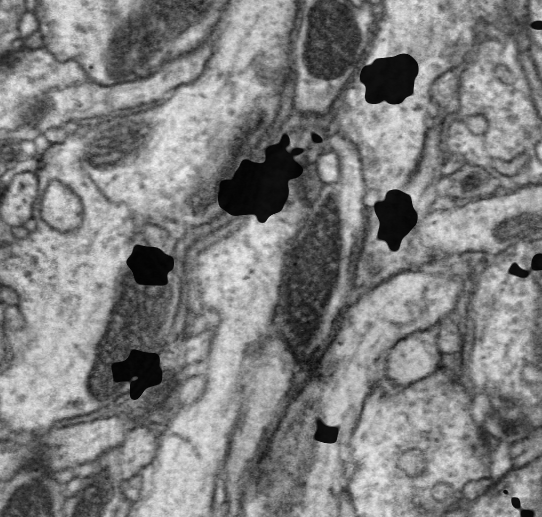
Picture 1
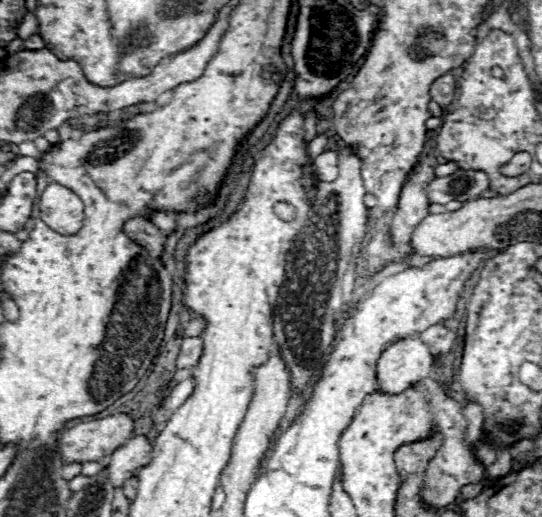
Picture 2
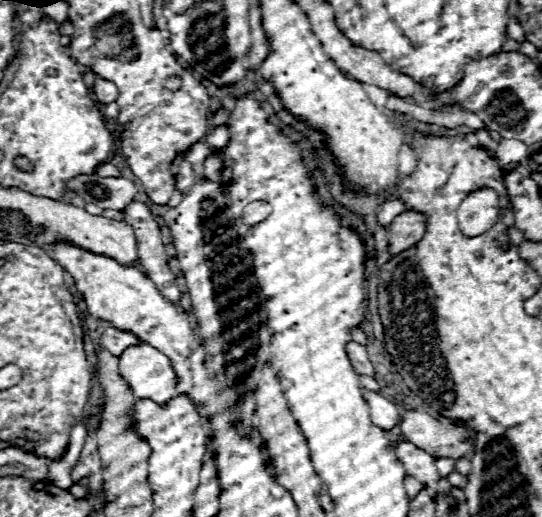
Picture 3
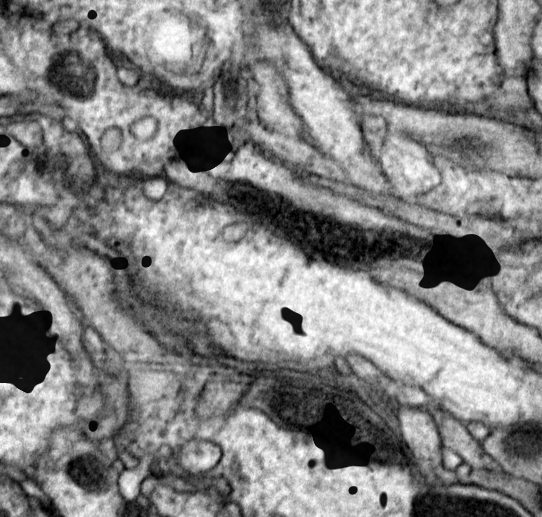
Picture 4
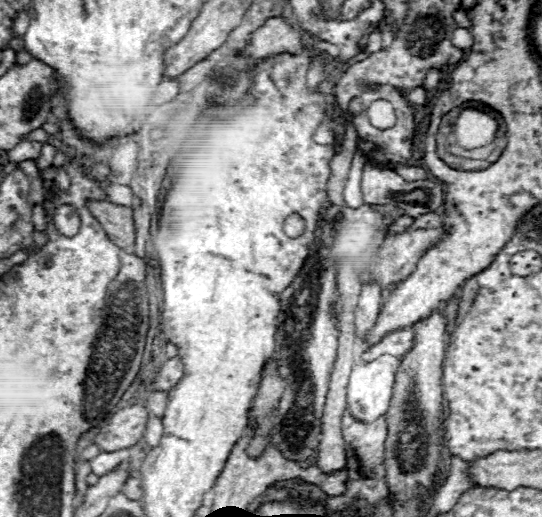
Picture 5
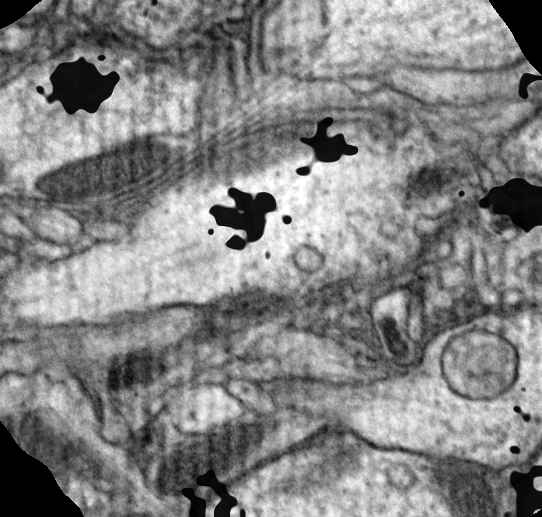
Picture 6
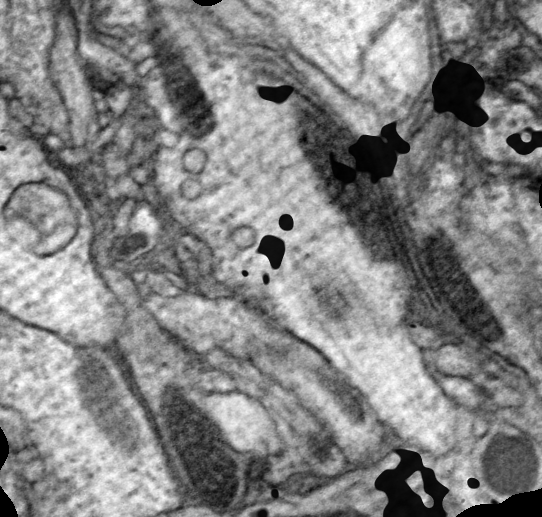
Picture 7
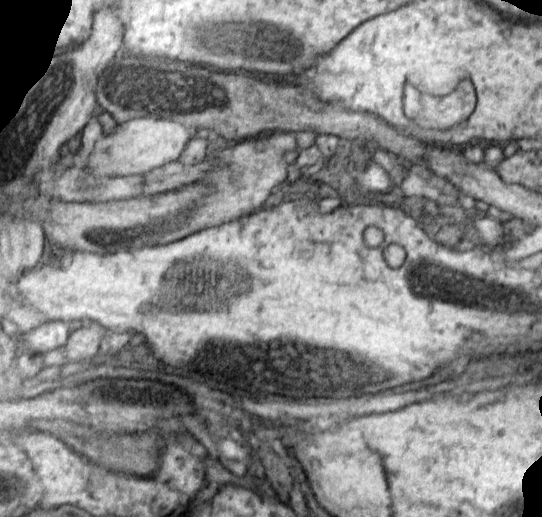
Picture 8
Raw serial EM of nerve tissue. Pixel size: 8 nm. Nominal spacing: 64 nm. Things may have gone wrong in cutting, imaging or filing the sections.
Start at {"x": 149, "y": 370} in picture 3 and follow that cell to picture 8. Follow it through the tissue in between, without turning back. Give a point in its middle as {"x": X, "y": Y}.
{"x": 139, "y": 145}

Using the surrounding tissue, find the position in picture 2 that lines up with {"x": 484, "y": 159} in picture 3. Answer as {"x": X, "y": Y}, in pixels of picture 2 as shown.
{"x": 57, "y": 159}

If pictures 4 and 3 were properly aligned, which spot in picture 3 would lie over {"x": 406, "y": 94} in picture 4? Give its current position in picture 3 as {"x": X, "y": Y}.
{"x": 88, "y": 369}

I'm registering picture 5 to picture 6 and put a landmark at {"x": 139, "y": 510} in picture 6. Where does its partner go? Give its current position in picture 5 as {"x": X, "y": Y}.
{"x": 416, "y": 503}

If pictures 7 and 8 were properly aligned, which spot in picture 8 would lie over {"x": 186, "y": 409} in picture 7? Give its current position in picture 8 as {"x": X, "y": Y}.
{"x": 198, "y": 102}

